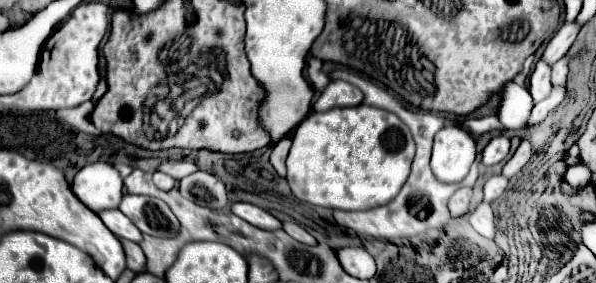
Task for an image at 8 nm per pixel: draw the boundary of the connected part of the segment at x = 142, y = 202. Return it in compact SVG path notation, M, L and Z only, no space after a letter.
M125 195L119 209L139 227L141 233L153 237L175 237L179 233L179 221L161 199L147 195Z

